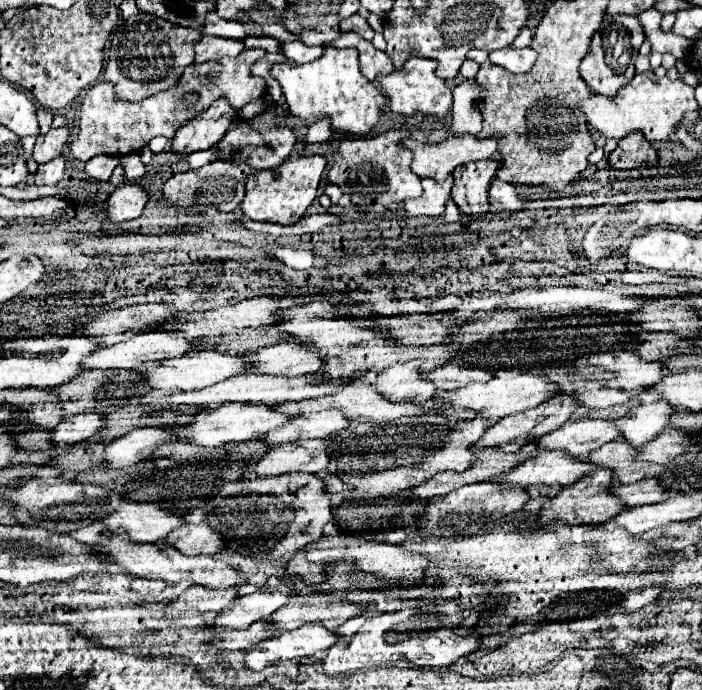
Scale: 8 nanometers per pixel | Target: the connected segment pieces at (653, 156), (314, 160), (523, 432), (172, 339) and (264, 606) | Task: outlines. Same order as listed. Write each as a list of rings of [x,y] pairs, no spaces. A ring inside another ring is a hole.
[[[640,132],[628,134],[618,142],[618,148],[608,156],[608,164],[614,170],[632,170],[642,166],[658,166],[656,150],[644,140]]]
[[[298,156],[284,160],[276,170],[252,172],[246,180],[246,196],[240,202],[240,210],[250,220],[272,224],[296,224],[316,198],[324,168],[326,168],[324,156]]]
[[[558,394],[556,398],[550,398],[548,402],[542,402],[540,406],[536,406],[536,408],[532,408],[532,410],[524,410],[524,412],[510,414],[510,416],[502,418],[502,420],[496,422],[494,426],[490,426],[490,428],[482,434],[482,438],[480,438],[476,444],[472,444],[472,448],[474,448],[474,450],[482,450],[482,448],[500,448],[500,450],[506,450],[506,444],[510,444],[510,446],[514,446],[514,448],[520,448],[520,446],[532,442],[534,438],[544,436],[544,434],[548,434],[548,432],[560,428],[564,422],[570,420],[570,414],[574,412],[576,406],[578,406],[578,404],[576,404],[576,400],[574,400],[572,396],[568,396],[568,394]]]
[[[142,332],[126,342],[96,350],[96,354],[84,358],[80,366],[84,370],[92,370],[92,368],[136,370],[146,362],[184,356],[190,350],[194,350],[194,344],[184,336],[172,336],[164,332]]]
[[[270,578],[264,588],[260,588],[254,594],[238,596],[232,608],[224,608],[214,618],[214,628],[228,628],[228,630],[240,630],[248,628],[252,622],[258,622],[278,610],[284,602],[290,600],[292,592],[288,592],[292,584],[288,580]]]

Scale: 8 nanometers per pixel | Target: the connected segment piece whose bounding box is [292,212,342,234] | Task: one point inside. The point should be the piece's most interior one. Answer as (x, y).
(308, 224)

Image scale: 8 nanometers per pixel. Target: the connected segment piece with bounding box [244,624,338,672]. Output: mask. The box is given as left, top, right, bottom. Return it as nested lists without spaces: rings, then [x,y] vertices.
[[[306,624],[290,632],[272,634],[270,638],[248,648],[244,656],[244,666],[248,666],[248,670],[260,672],[266,666],[282,660],[304,658],[328,650],[336,640],[338,636],[330,634],[322,624]]]

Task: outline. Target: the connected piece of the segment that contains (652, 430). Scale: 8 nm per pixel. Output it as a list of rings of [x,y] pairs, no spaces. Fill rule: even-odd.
[[[666,402],[640,404],[634,406],[626,416],[618,418],[616,428],[620,430],[622,440],[638,448],[656,438],[656,434],[660,434],[660,430],[668,426],[672,414],[674,410]]]

